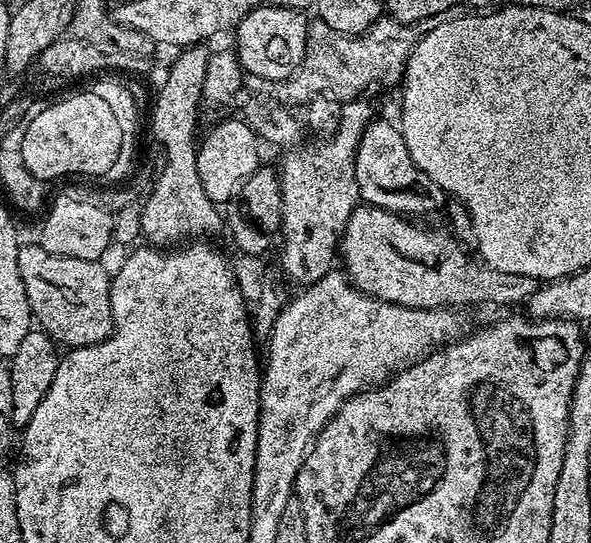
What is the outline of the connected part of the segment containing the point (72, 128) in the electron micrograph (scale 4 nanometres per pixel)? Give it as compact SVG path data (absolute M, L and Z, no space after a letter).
M88 91L75 93L56 105L48 103L41 115L26 124L21 156L29 172L44 183L67 177L70 173L84 173L87 177L104 175L119 157L125 140L124 131L117 124L109 104Z

